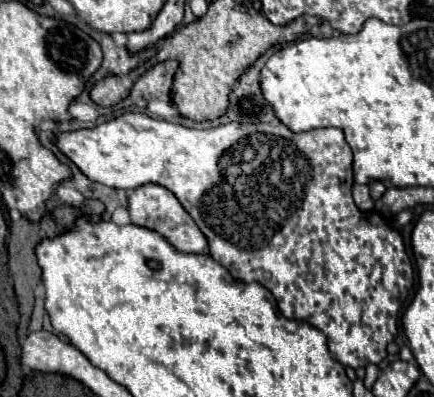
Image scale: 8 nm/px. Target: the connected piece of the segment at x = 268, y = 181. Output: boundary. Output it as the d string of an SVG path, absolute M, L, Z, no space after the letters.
M127 112L121 118L105 122L97 128L85 128L85 130L59 134L57 146L93 182L99 182L99 184L105 184L111 188L121 188L121 190L135 190L135 188L145 186L145 184L161 184L163 188L173 192L177 196L177 200L181 202L181 206L195 220L199 230L207 236L211 258L217 260L221 266L229 268L229 272L233 272L233 276L237 276L237 280L259 282L261 286L269 288L269 292L273 292L277 306L281 308L285 318L295 318L295 320L307 322L313 328L319 328L327 336L331 356L337 362L341 362L343 366L359 368L359 366L367 366L367 364L379 364L387 356L387 344L397 336L399 310L413 288L413 266L411 266L411 260L407 256L403 236L401 236L401 232L393 230L391 220L385 218L383 214L379 214L377 210L363 212L355 206L353 196L351 196L353 154L351 154L351 148L343 136L343 130L317 128L317 130L297 134L297 132L291 132L281 122L277 122L277 124L237 124L237 122L231 122L231 124L219 126L219 128L191 130L191 128L183 128L183 126L167 122L167 120L155 120L155 118L145 116L141 112Z

